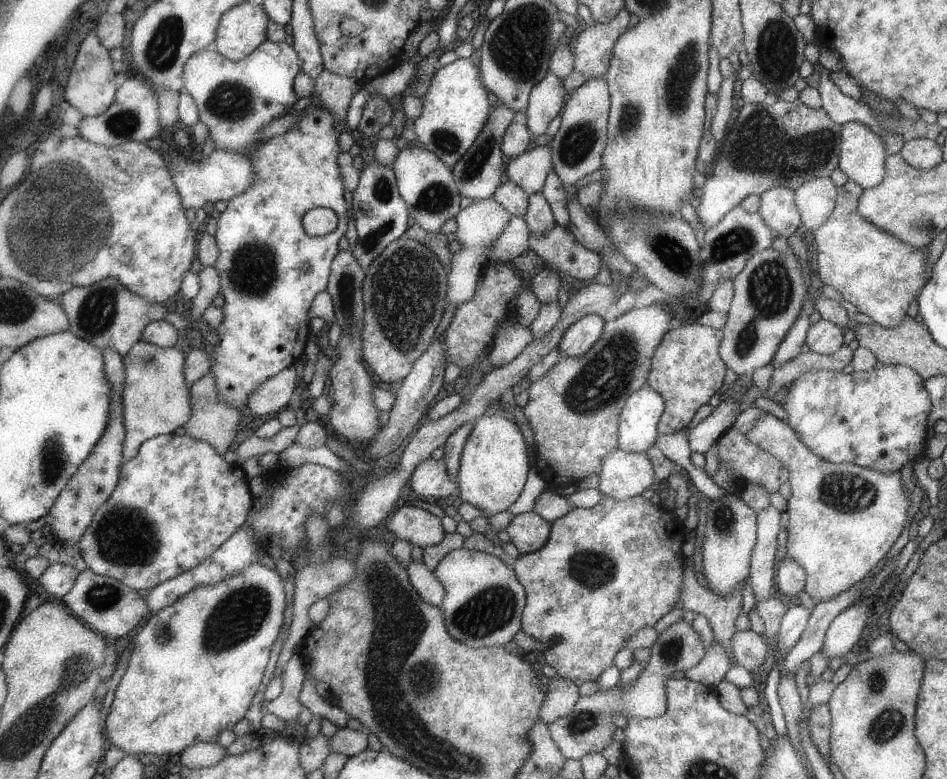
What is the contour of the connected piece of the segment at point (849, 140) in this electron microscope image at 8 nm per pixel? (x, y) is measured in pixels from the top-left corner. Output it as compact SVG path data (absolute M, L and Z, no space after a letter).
M855 121L842 124L841 154L838 156L838 167L844 172L849 181L855 182L862 189L868 189L879 184L884 179L886 144L882 137L872 131L867 125Z

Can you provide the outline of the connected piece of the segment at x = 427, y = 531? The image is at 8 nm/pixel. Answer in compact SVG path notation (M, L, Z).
M407 504L401 505L387 517L386 526L395 538L423 549L439 544L447 533L435 514Z

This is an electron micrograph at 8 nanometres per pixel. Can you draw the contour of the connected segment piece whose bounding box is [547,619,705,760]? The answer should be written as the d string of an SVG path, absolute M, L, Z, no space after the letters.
M683 619L679 620L666 630L658 632L655 642L650 646L649 660L633 683L625 688L614 685L590 696L579 696L569 714L555 719L547 727L549 736L566 759L579 760L584 754L599 753L609 744L613 730L617 730L613 728L609 716L623 716L626 720L629 717L652 719L661 716L666 711L666 680L695 666L703 658L704 652L702 638L691 625Z

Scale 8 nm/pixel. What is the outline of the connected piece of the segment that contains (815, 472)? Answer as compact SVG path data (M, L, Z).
M769 413L760 415L754 427L744 435L748 441L766 453L771 453L789 469L787 482L790 484L791 495L786 502L785 511L789 517L786 527L786 556L797 561L805 571L803 591L815 603L846 591L861 580L871 568L878 566L879 560L883 558L883 554L887 554L887 550L897 540L907 522L909 500L903 494L897 471L887 475L875 469L858 467L846 462L832 463L819 458L799 440L797 433L787 423Z

